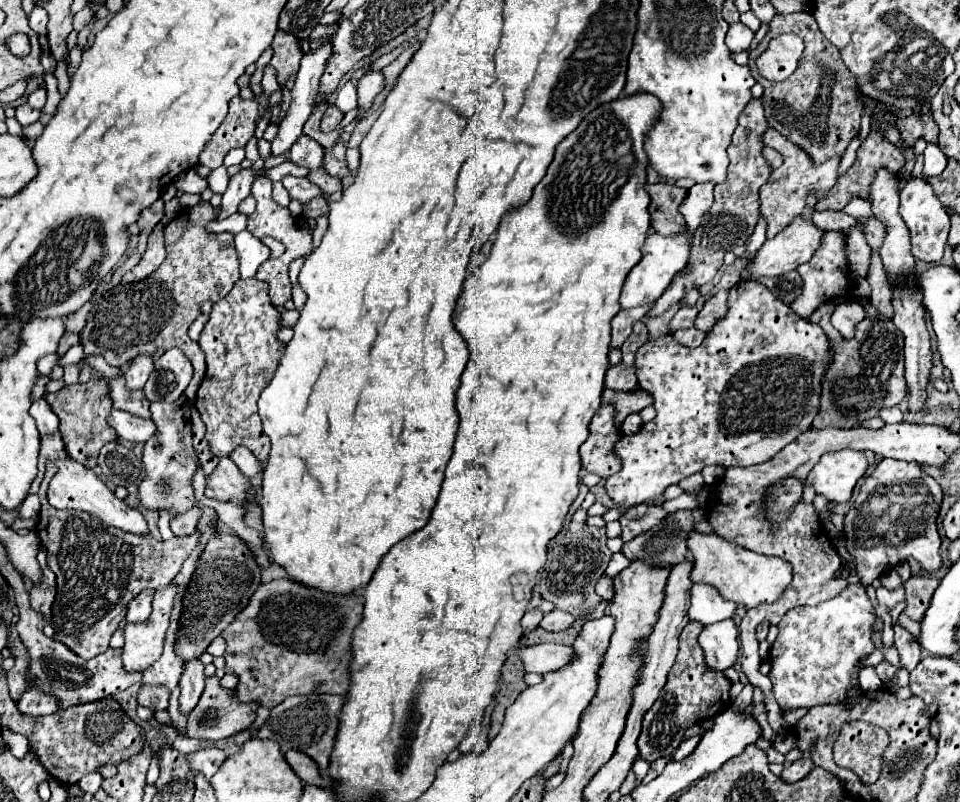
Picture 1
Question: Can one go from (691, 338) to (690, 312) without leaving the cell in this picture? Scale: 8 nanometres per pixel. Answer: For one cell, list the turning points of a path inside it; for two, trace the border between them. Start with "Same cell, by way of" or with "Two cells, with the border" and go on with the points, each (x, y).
Two cells, with the border (672, 335), (674, 332), (677, 332), (678, 330), (690, 329), (695, 327)

